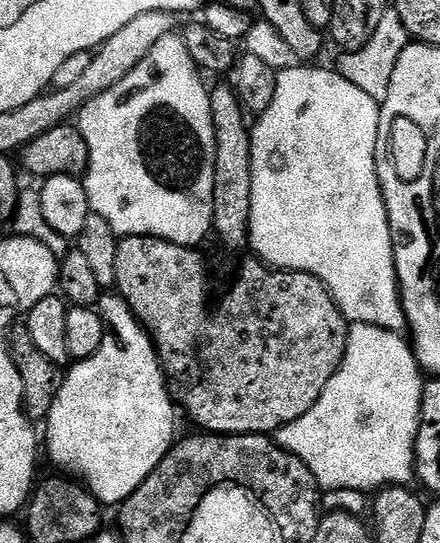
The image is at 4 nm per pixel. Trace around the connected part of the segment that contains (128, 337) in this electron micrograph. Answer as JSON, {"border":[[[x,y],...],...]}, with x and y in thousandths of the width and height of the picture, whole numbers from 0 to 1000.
{"border":[[[273,556],[266,558],[250,562],[248,580],[243,573],[245,608],[241,608],[234,635],[207,657],[168,667],[164,670],[166,678],[150,691],[145,685],[143,696],[136,700],[134,711],[118,729],[118,735],[123,733],[120,744],[111,750],[111,838],[120,843],[123,856],[141,860],[150,867],[150,877],[164,878],[168,884],[191,891],[200,904],[232,930],[245,930],[245,926],[273,930],[298,915],[298,908],[307,908],[307,901],[316,901],[316,893],[325,893],[330,880],[357,862],[361,849],[370,849],[370,842],[380,836],[386,823],[393,821],[398,814],[393,785],[402,779],[400,768],[393,766],[393,742],[398,750],[398,735],[389,726],[386,707],[380,703],[375,678],[366,672],[366,656],[357,652],[355,637],[339,611],[320,600],[320,589],[302,578],[291,564],[277,562]]]}

